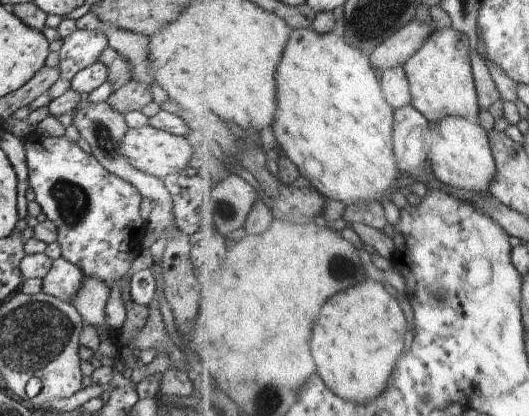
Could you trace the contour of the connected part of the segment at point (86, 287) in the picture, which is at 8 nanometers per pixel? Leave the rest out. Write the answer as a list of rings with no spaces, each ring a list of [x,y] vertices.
[[[84,277],[81,281],[81,289],[71,299],[71,304],[79,310],[84,323],[92,325],[96,329],[107,326],[105,317],[105,305],[109,299],[111,289],[106,284],[95,278]]]

